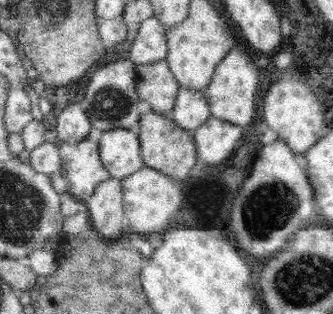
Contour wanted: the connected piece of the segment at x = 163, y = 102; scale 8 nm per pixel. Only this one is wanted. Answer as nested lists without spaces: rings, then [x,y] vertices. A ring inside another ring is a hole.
[[[168,60],[153,64],[138,64],[135,72],[140,99],[145,100],[155,112],[171,116],[177,102],[180,84],[170,69]]]

